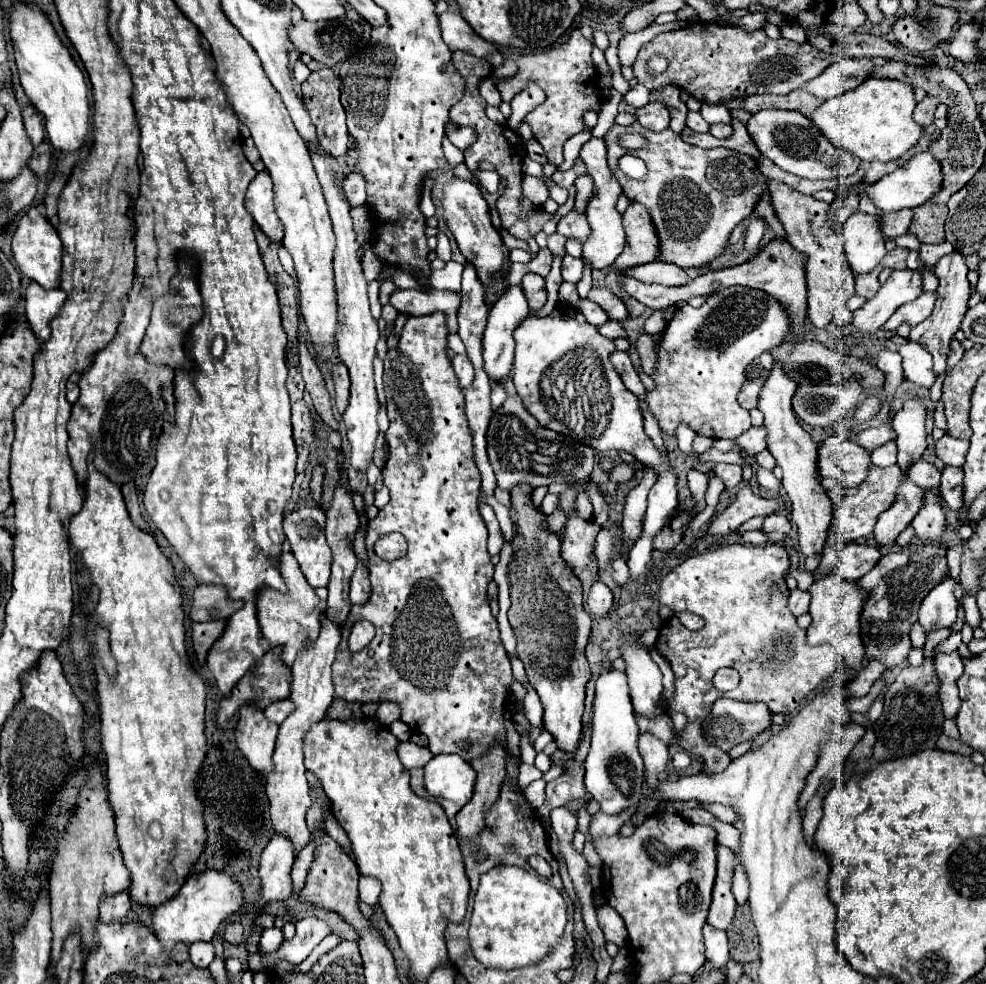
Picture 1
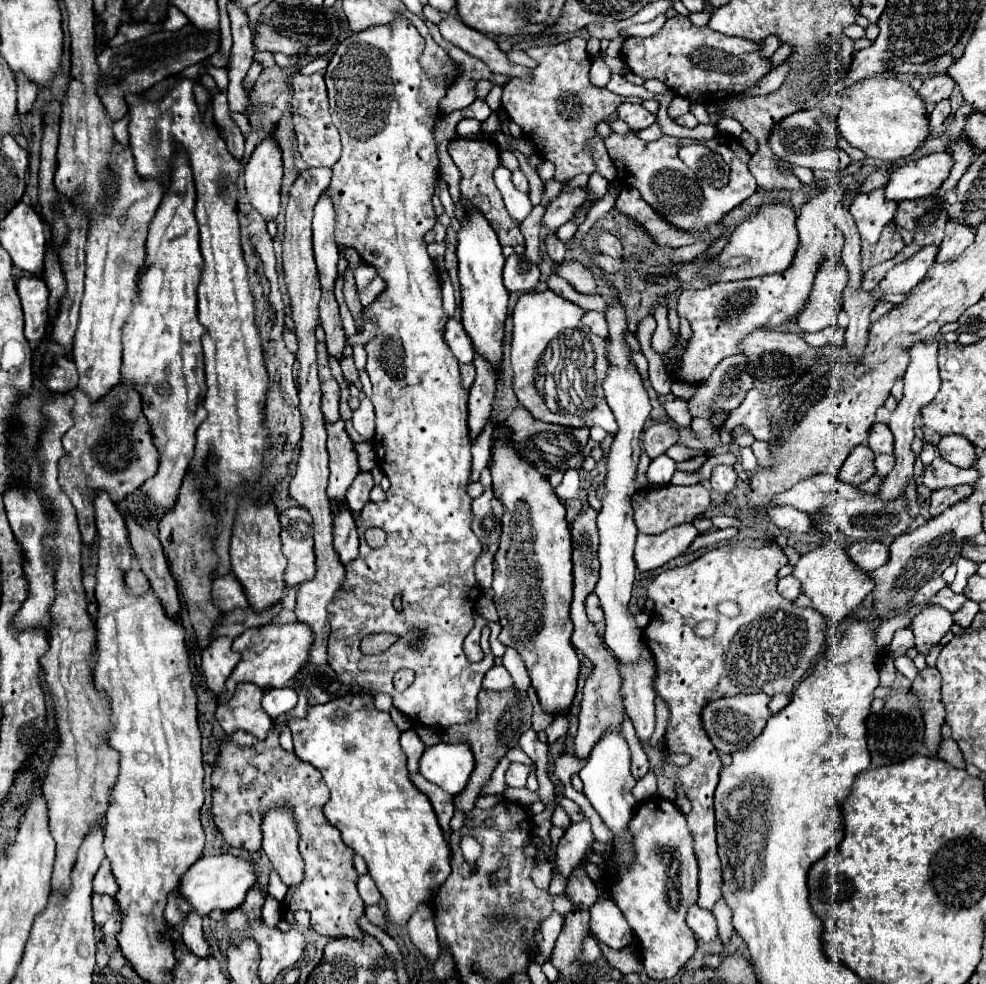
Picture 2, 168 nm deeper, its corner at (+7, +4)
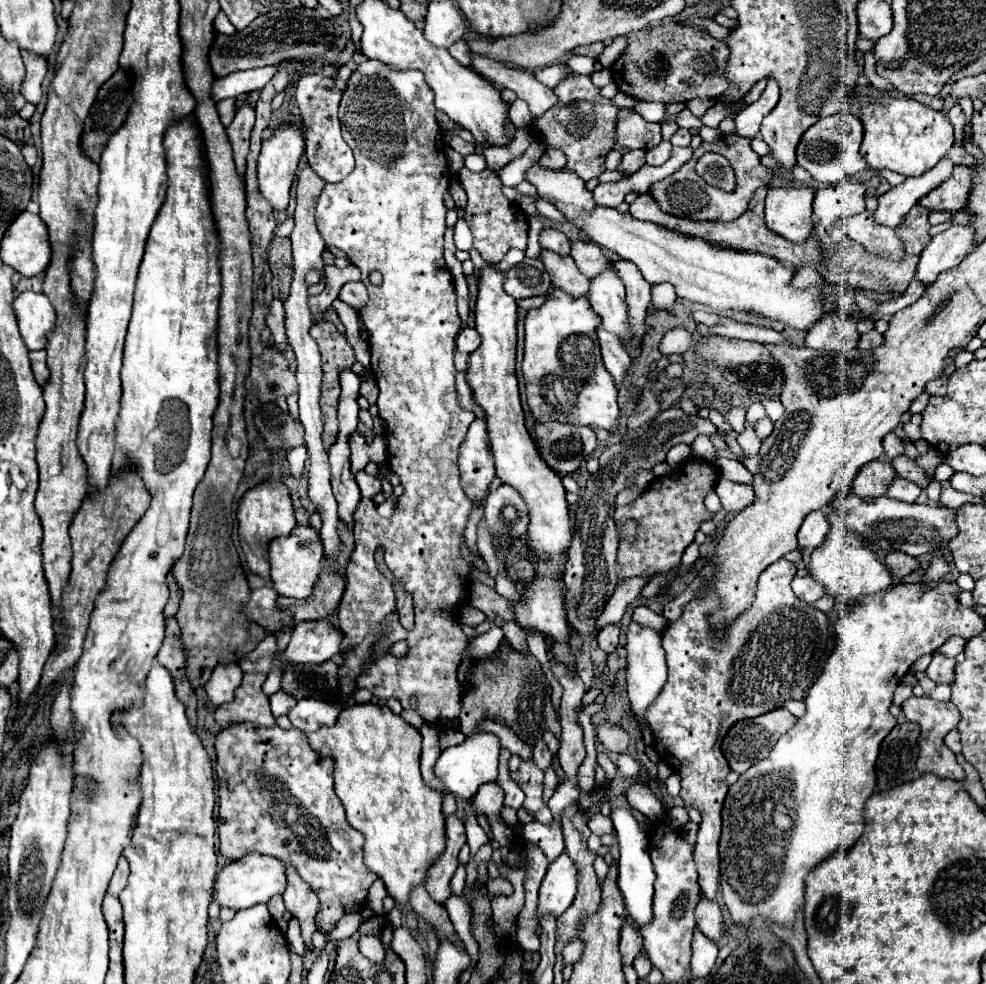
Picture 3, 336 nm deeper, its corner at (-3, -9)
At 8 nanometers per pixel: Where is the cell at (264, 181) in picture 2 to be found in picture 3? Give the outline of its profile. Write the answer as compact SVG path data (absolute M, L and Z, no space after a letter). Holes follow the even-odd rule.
M296 124L278 126L274 130L274 136L270 140L264 140L262 144L262 152L258 158L258 188L260 194L272 204L276 212L284 212L288 208L286 198L290 200L290 186L294 182L302 150L304 150L304 128Z

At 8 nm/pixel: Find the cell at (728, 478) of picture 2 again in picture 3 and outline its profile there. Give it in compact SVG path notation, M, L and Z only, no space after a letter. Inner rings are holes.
M718 476L714 490L720 496L722 508L728 512L740 512L754 502L754 490L750 484L730 482L724 476Z

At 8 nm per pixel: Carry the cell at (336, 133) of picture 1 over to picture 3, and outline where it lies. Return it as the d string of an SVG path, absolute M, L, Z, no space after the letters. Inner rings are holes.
M306 74L296 82L294 98L306 128L308 164L324 182L330 182L330 184L344 180L354 170L354 154L340 134L340 120L338 120L340 96L342 96L342 90L336 86L334 78L328 78L322 74Z

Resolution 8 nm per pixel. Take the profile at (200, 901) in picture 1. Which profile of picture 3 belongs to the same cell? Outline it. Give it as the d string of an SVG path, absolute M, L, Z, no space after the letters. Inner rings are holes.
M248 854L236 862L230 862L218 872L214 882L214 902L218 902L220 908L244 910L260 902L266 904L272 896L282 894L284 888L286 888L286 874L284 864L280 860L264 854Z

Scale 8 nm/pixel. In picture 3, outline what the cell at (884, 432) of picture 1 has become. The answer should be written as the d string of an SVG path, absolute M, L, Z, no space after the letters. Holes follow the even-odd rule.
M906 454L896 456L894 460L890 460L890 464L892 464L892 468L896 468L898 476L916 482L920 488L926 488L926 486L928 486L930 480L924 476L924 472L922 472L922 470L920 470L920 468L906 456Z

